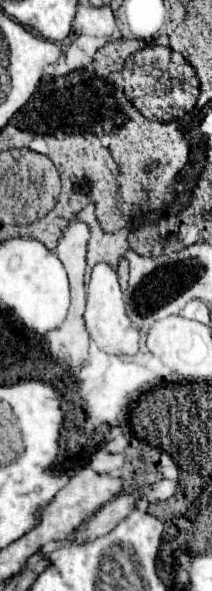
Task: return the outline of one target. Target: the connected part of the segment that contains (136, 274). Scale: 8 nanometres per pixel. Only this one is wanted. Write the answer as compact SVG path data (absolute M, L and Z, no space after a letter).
M128 250L125 255L129 262L129 287L130 290L134 290L134 288L142 282L143 278L147 276L149 261L155 260L158 257L142 257L132 250Z

